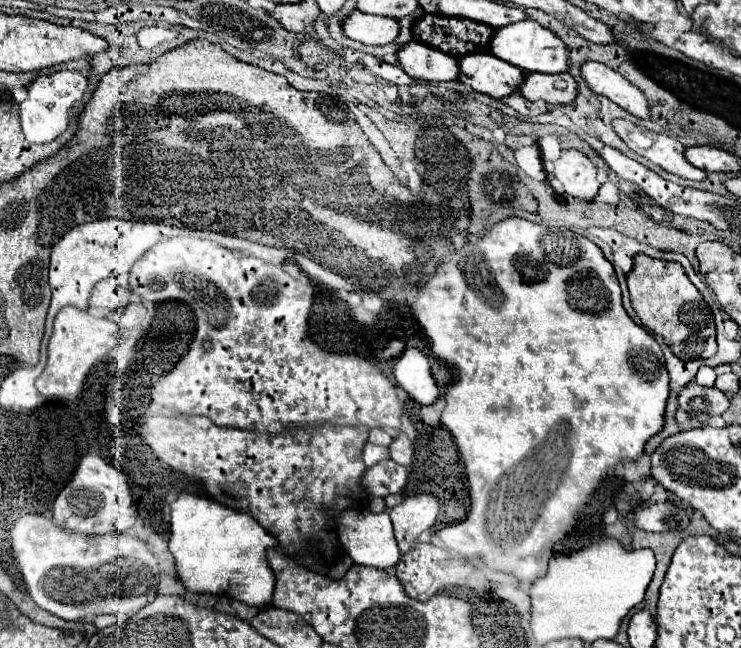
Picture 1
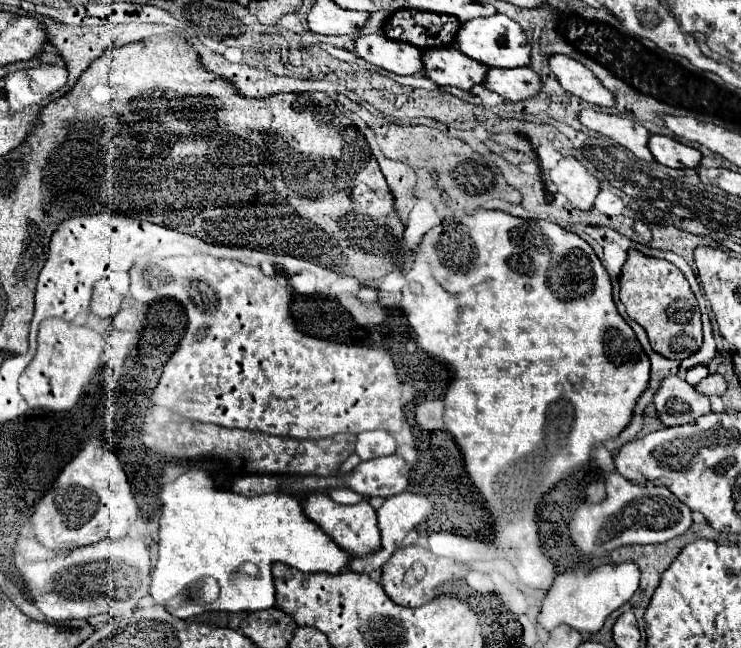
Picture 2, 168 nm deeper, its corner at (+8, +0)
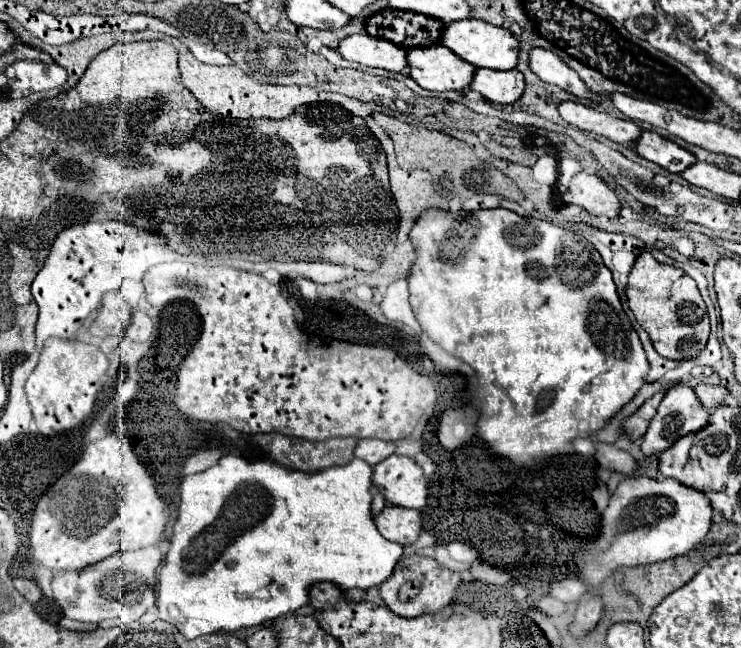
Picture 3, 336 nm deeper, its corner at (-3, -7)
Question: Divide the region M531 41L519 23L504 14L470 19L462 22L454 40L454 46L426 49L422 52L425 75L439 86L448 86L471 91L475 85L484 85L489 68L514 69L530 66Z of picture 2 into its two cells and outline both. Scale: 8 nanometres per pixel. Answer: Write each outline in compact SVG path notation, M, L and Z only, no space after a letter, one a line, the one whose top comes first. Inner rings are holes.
M496 14L489 17L470 19L462 22L460 31L454 40L456 49L467 55L470 59L476 59L485 66L514 69L516 67L530 66L532 59L531 41L527 33L519 23L504 14Z
M456 46L426 49L422 52L425 75L439 86L471 91L475 85L484 85L489 66L470 59Z

